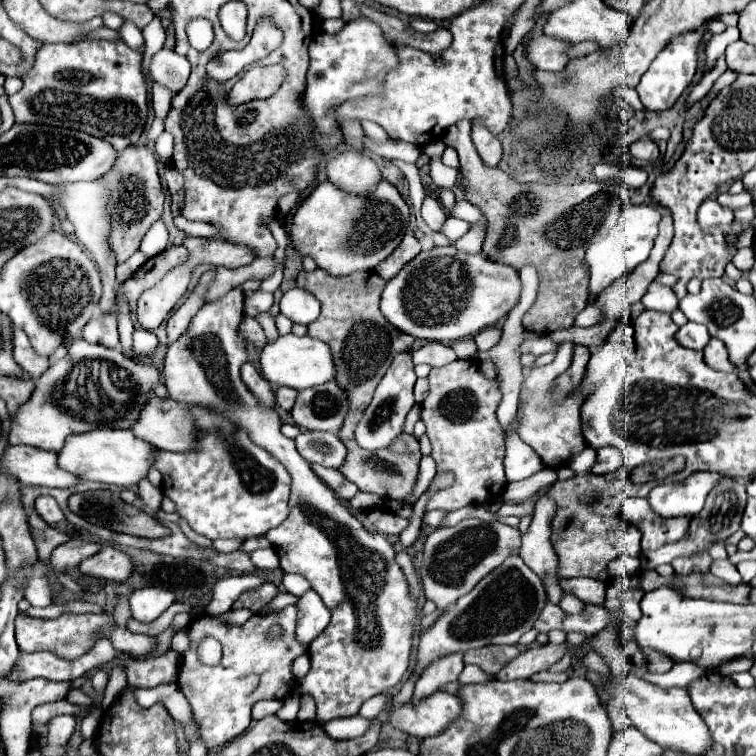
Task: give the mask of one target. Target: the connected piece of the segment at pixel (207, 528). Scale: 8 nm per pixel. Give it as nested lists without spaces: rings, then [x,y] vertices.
[[[193,406],[191,410],[195,414],[197,428],[201,430],[199,448],[193,452],[159,450],[155,454],[155,468],[163,474],[163,492],[175,502],[177,514],[185,518],[195,532],[205,534],[211,540],[237,538],[245,542],[255,536],[265,536],[267,530],[279,526],[289,516],[289,472],[279,460],[275,460],[267,450],[251,442],[243,430],[239,430],[233,422],[225,420],[221,414],[205,410],[201,406]]]

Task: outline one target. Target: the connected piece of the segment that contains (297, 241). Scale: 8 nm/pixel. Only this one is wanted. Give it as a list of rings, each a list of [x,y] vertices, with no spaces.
[[[381,180],[375,194],[359,198],[341,192],[331,182],[319,184],[297,208],[291,226],[291,242],[301,256],[313,256],[319,268],[331,276],[349,276],[359,270],[375,270],[403,240],[409,226],[409,206],[393,184]]]

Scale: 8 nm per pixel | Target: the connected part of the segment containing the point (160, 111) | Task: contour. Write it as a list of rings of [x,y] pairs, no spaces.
[[[153,84],[153,110],[155,110],[157,118],[163,120],[167,116],[169,108],[171,108],[171,96],[173,94],[169,90],[165,90],[159,84]]]

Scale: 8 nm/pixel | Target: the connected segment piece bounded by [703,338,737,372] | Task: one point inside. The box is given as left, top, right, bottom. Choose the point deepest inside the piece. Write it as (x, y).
(716, 356)

